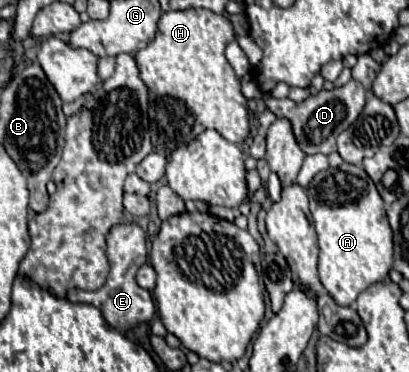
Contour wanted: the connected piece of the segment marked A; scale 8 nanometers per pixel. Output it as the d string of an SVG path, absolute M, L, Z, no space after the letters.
M347 163L317 173L307 195L319 239L319 279L339 305L351 305L363 289L383 281L393 265L393 237L383 199L367 173Z

